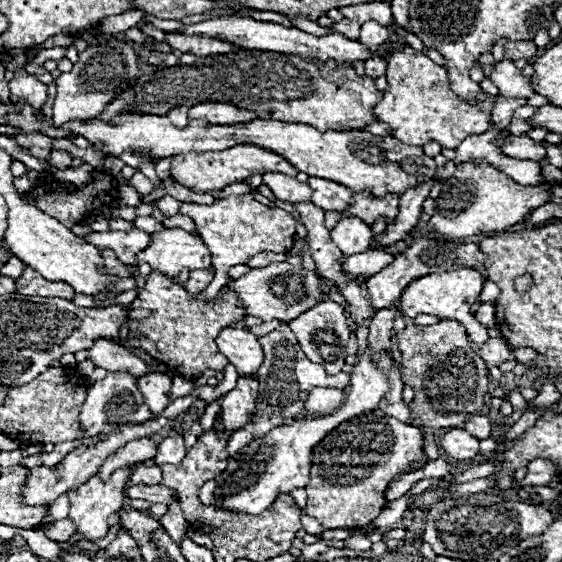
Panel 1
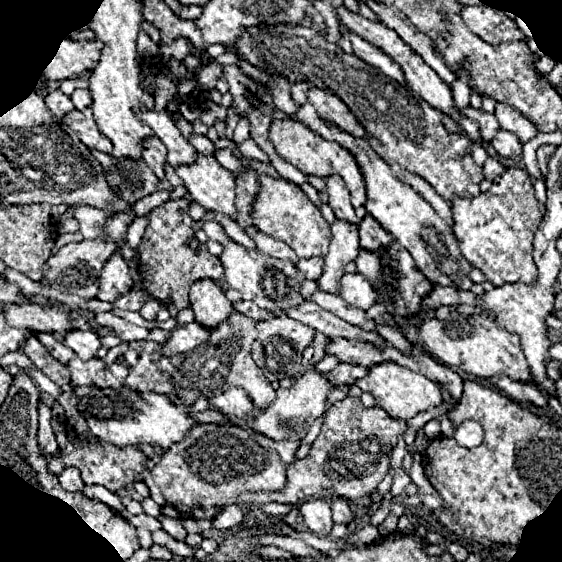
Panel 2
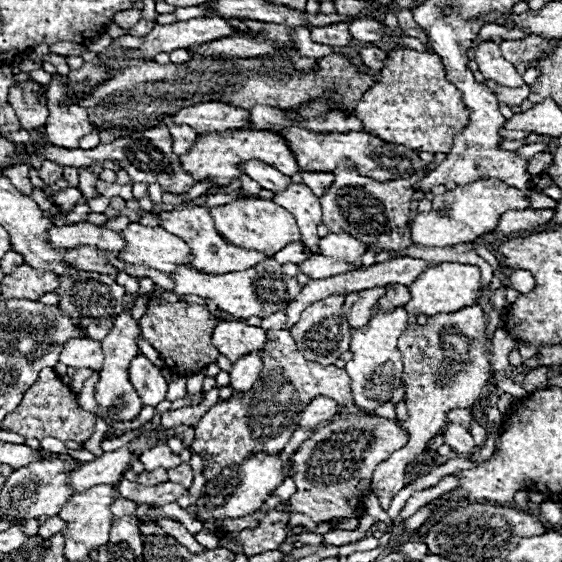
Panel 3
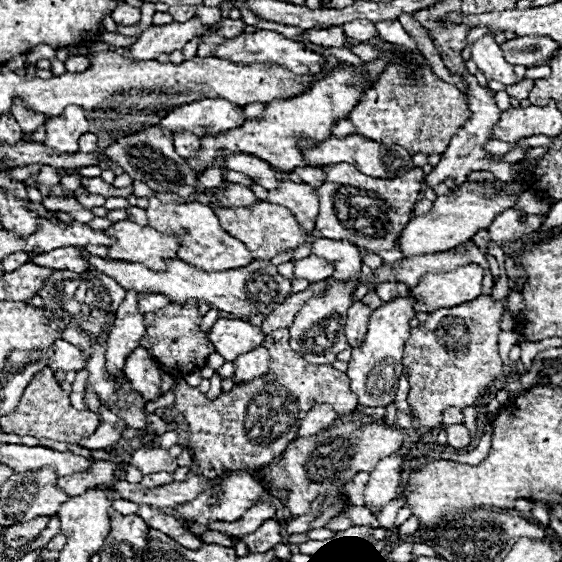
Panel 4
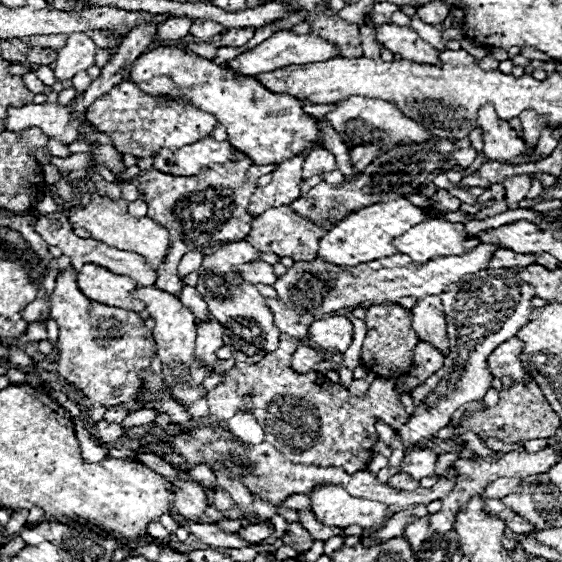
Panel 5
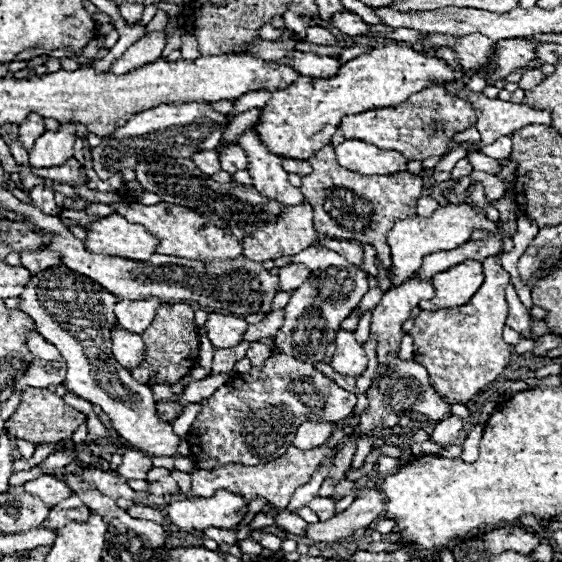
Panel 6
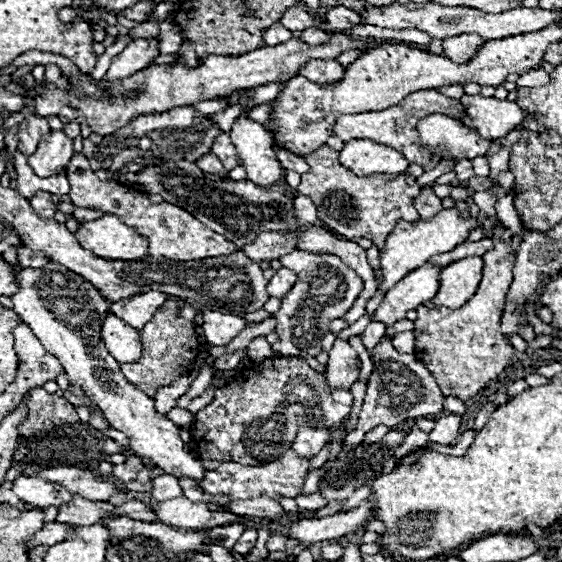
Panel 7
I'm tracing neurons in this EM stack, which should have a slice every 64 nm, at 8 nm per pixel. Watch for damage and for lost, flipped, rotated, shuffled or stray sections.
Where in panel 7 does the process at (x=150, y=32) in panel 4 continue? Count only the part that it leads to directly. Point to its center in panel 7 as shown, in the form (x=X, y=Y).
(x=136, y=57)

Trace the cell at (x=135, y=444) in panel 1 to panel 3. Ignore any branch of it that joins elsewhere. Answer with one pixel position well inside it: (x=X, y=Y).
(x=108, y=470)

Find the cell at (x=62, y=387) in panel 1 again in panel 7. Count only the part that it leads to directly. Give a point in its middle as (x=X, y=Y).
(x=48, y=410)

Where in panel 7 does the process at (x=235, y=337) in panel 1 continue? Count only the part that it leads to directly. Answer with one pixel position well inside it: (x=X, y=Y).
(x=220, y=330)

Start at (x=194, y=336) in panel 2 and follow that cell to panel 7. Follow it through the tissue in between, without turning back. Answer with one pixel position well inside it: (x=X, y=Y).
(x=259, y=349)

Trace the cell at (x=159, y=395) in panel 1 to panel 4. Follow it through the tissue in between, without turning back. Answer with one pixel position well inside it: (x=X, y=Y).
(x=146, y=377)

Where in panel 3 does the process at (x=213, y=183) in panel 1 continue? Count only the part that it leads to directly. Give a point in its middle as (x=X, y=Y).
(x=217, y=157)

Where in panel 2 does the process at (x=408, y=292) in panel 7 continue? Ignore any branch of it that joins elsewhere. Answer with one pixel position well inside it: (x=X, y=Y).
(x=294, y=412)

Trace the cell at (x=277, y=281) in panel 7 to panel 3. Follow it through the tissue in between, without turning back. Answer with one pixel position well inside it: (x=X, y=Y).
(x=318, y=267)

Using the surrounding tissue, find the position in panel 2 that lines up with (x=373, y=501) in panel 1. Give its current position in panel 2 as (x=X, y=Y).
(x=214, y=510)

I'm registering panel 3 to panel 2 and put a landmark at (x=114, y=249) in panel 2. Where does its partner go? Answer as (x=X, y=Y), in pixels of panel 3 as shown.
(x=131, y=361)

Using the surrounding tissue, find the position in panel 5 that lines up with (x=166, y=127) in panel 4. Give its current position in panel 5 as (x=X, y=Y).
(x=395, y=127)

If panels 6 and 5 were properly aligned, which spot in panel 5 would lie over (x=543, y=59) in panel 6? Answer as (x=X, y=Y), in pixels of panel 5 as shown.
(x=18, y=59)

